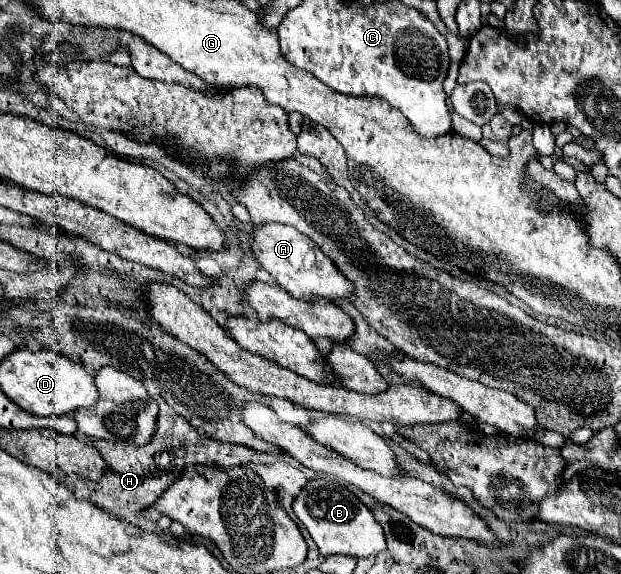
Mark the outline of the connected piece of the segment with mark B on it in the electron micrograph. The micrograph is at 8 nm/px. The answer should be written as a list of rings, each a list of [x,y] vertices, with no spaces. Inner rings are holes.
[[[323,473],[313,475],[311,481],[303,487],[303,491],[295,497],[293,511],[297,519],[311,533],[321,555],[343,553],[343,555],[353,555],[353,557],[369,557],[387,547],[385,531],[377,523],[369,507],[365,507],[365,503],[361,503],[361,499],[357,499],[335,477],[329,477]]]

